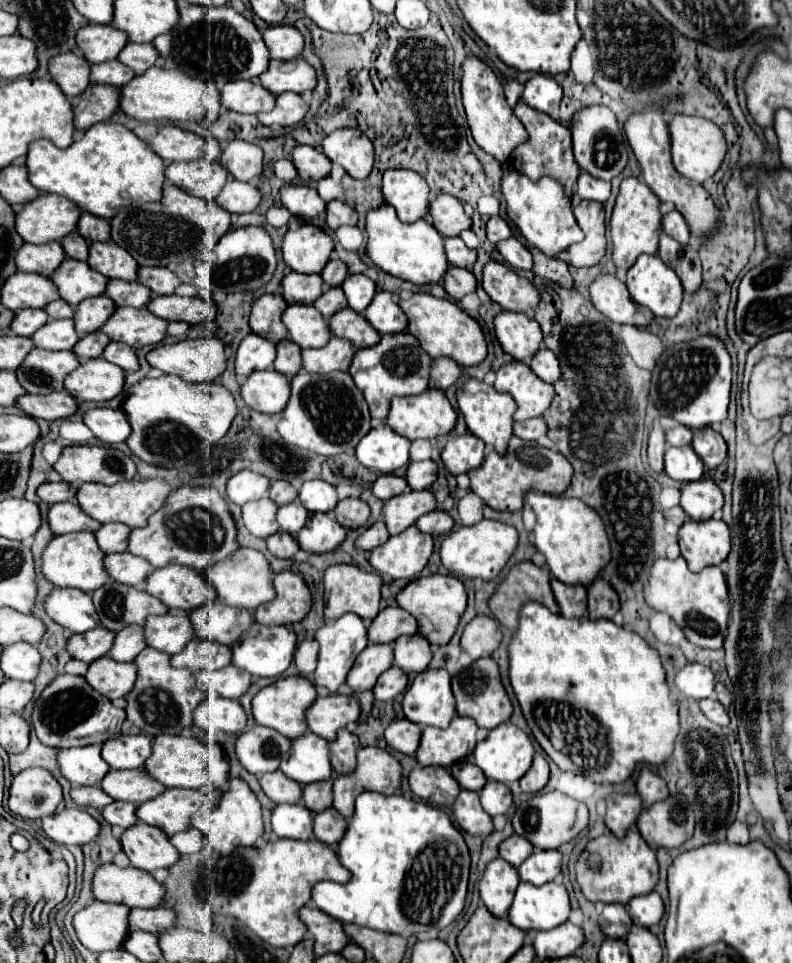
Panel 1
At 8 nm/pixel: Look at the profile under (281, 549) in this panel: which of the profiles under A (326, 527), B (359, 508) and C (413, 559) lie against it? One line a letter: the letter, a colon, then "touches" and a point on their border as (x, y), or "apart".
A: touches (298, 543)
B: apart
C: apart

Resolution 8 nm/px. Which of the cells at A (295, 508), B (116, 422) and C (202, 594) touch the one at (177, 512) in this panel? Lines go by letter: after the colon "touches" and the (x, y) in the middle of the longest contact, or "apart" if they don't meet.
A: apart
B: apart
C: touches (179, 564)

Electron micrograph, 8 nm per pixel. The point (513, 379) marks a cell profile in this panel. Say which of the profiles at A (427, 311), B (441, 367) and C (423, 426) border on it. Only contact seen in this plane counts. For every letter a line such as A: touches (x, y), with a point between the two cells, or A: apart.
A: apart
B: apart
C: apart

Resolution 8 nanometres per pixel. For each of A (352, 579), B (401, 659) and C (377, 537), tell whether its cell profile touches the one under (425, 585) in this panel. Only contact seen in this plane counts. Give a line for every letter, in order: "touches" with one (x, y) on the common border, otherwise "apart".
A: apart
B: touches (425, 639)
C: apart

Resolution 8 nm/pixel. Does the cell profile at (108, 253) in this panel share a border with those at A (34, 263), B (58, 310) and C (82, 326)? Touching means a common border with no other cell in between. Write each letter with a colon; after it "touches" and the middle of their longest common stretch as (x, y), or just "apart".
A: apart
B: apart
C: apart

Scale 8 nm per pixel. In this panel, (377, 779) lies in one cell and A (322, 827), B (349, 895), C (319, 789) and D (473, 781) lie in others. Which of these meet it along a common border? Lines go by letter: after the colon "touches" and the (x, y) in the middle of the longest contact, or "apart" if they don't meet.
A: touches (339, 812)
B: touches (368, 791)
C: touches (332, 792)
D: apart

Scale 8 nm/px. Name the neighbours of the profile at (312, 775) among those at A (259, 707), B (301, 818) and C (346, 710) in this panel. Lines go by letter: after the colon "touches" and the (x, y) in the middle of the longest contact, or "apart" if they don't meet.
A: touches (300, 736)
B: apart
C: touches (319, 735)

